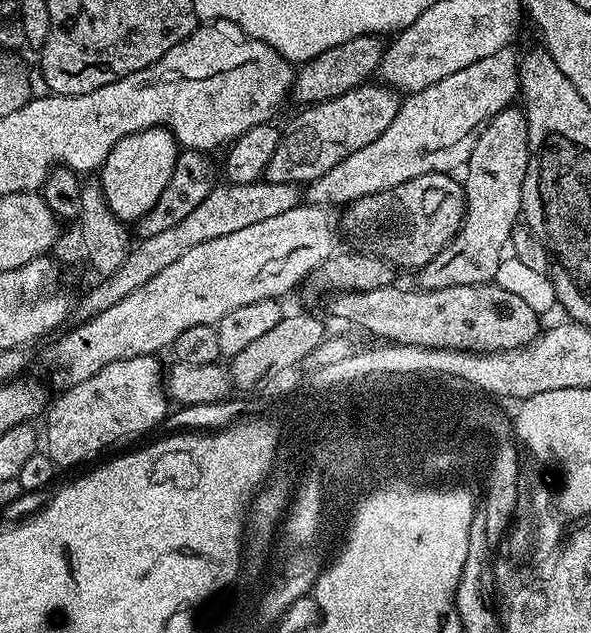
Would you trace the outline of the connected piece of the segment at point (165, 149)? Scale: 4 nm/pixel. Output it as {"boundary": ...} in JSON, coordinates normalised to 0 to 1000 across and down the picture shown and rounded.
{"boundary":[[[257,199],[242,209],[208,215],[208,221],[188,234],[181,253],[171,261],[168,286],[188,335],[195,335],[205,351],[228,354],[262,329],[269,310],[276,310],[276,297],[283,297],[283,284],[289,284],[301,242],[298,218],[276,199]]]}

